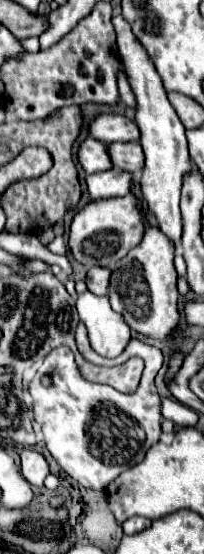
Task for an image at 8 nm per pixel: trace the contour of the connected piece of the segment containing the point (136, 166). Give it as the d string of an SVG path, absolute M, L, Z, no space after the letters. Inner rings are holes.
M111 143L107 145L107 155L111 157L113 167L119 167L129 173L139 173L143 169L143 153L139 143Z

